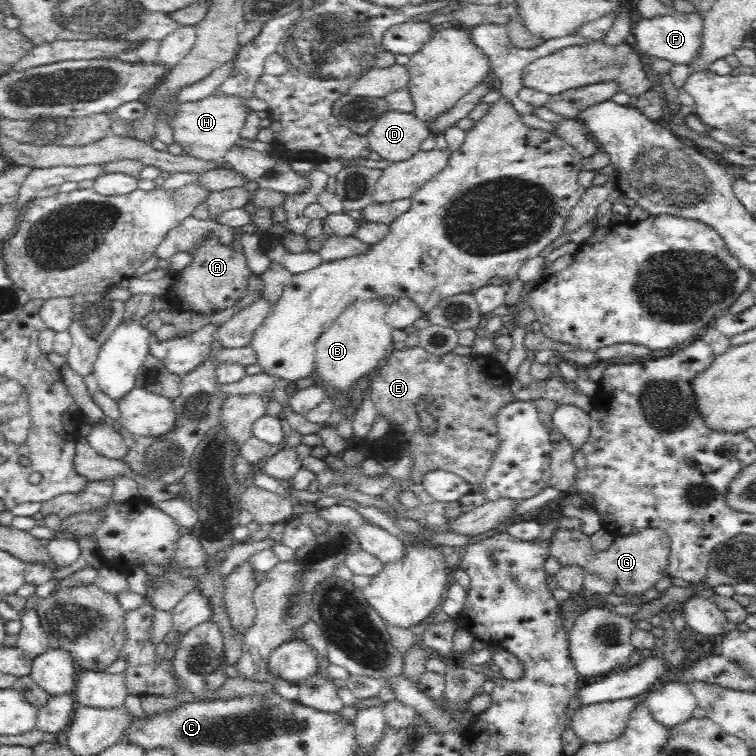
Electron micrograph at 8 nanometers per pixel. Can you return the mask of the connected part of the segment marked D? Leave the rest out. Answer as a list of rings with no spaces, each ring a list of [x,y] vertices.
[[[390,110],[380,116],[366,138],[372,151],[396,163],[409,160],[420,151],[420,144],[431,133],[413,113]]]

